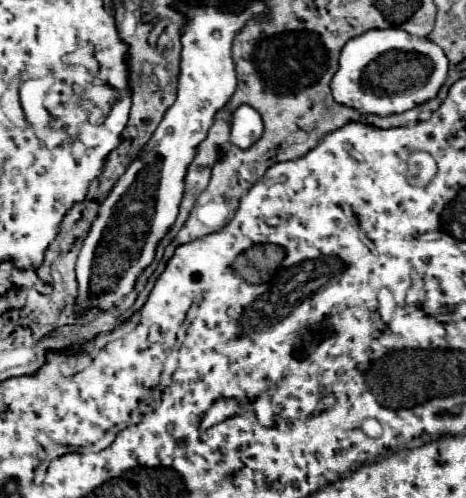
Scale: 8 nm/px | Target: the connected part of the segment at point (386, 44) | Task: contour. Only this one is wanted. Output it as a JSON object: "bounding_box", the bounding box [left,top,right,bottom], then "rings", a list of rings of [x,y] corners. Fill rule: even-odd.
{"bounding_box":[332,27,448,115],"rings":[[[400,27],[392,29],[372,29],[360,37],[350,39],[340,55],[340,69],[332,81],[332,95],[338,103],[346,107],[354,107],[360,113],[376,113],[376,115],[394,115],[414,109],[416,105],[434,99],[446,81],[448,75],[448,57],[440,45],[430,41],[428,37],[414,37]]]}

